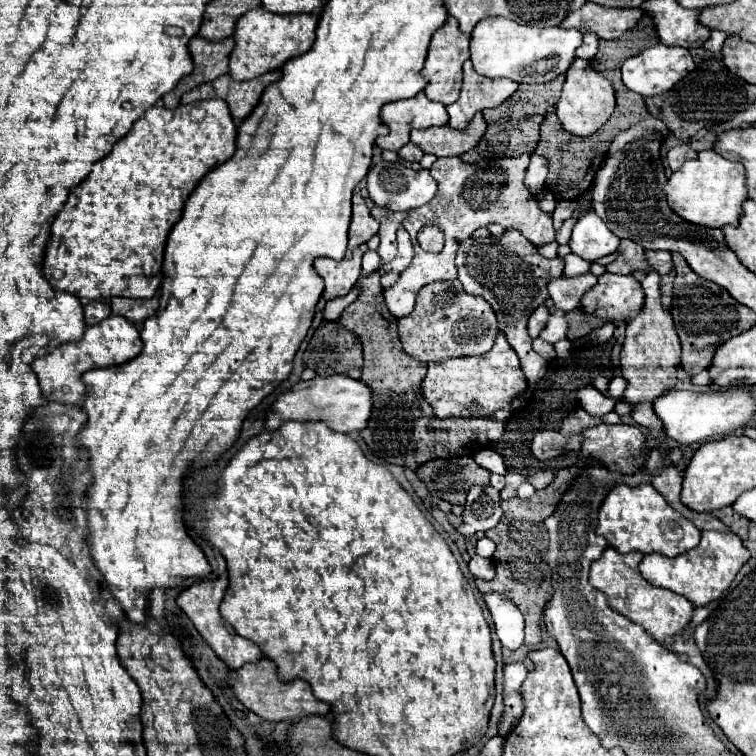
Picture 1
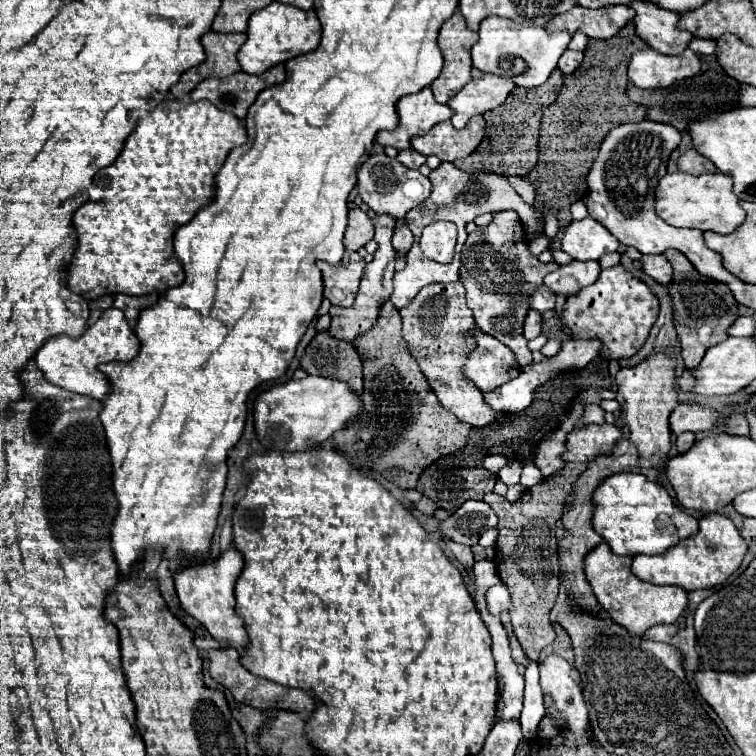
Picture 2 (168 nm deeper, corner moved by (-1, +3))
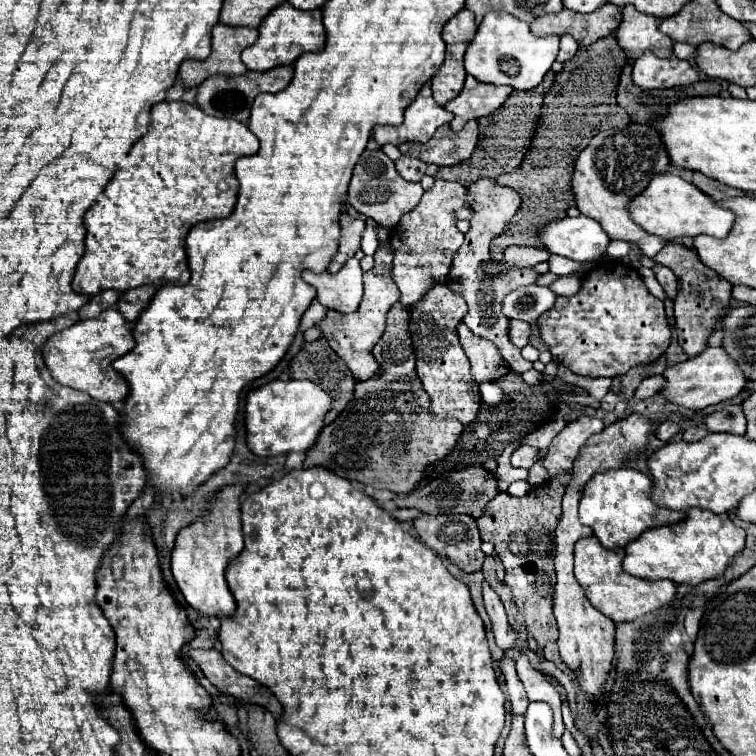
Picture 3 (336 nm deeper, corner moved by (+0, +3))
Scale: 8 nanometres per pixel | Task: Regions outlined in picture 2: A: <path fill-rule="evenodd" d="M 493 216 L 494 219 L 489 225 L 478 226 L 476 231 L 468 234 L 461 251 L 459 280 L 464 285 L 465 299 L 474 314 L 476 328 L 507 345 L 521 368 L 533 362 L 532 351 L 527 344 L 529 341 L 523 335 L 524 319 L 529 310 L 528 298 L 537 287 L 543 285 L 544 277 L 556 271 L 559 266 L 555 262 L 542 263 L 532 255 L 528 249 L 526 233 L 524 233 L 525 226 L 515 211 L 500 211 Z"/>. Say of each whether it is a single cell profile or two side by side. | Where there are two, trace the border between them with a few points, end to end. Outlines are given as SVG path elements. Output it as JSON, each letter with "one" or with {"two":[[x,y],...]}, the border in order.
{"A":"one"}

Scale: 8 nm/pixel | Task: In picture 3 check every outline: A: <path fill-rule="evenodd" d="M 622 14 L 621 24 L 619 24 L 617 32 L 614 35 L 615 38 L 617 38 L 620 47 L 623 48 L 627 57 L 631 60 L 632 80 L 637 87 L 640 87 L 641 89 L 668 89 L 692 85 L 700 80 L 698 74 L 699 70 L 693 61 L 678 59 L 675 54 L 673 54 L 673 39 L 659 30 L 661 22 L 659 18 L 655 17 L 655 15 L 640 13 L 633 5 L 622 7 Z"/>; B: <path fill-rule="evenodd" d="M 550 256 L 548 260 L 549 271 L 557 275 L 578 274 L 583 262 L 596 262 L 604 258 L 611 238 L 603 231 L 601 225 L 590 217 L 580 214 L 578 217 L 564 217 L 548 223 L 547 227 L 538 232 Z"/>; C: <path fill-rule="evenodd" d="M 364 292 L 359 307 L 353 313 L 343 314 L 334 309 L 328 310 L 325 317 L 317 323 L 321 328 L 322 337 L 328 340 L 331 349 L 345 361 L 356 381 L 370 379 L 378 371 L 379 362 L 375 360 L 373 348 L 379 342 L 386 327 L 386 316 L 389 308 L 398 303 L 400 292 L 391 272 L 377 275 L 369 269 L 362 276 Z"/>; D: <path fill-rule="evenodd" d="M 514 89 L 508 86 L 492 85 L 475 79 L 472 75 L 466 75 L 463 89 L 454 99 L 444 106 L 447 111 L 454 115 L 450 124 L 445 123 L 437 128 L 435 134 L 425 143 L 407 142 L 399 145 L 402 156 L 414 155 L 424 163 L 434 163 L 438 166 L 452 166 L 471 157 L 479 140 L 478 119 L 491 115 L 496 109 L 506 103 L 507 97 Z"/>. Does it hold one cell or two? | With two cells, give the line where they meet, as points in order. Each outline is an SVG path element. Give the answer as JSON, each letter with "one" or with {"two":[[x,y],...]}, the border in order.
{"A":{"two":[[674,54],[662,57],[647,49],[631,61]]},"B":{"two":[[550,254],[556,253],[567,256],[581,264]]},"C":"one","D":{"two":[[477,120],[474,118],[470,119],[456,131],[449,126],[450,124]]}}

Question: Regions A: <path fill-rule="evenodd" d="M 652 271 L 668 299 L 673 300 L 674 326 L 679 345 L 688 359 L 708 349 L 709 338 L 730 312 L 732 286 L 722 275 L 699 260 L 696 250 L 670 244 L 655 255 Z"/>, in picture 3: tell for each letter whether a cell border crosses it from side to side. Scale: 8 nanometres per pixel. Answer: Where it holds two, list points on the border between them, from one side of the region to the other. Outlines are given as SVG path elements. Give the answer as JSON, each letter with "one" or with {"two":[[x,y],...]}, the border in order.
{"A":{"two":[[656,263],[659,262],[666,266],[676,279],[677,290],[673,300]]}}

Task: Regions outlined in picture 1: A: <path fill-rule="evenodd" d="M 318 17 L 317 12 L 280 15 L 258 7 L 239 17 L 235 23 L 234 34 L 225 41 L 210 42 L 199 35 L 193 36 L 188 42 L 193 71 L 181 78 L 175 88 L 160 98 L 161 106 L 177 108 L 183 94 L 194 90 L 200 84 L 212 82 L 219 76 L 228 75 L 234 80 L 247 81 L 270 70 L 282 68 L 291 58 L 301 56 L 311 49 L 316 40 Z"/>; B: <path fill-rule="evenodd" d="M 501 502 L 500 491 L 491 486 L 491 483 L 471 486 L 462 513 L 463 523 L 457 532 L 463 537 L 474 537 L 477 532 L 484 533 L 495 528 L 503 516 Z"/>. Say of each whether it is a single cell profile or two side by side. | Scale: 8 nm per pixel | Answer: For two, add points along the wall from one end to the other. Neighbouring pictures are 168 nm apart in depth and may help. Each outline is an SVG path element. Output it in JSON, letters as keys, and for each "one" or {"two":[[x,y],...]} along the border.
{"A":{"two":[[232,37],[234,45],[228,56],[228,74]]},"B":"one"}

